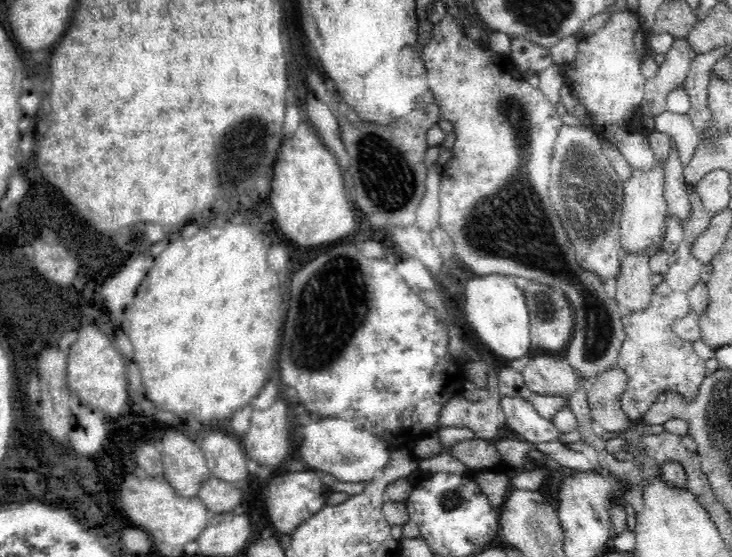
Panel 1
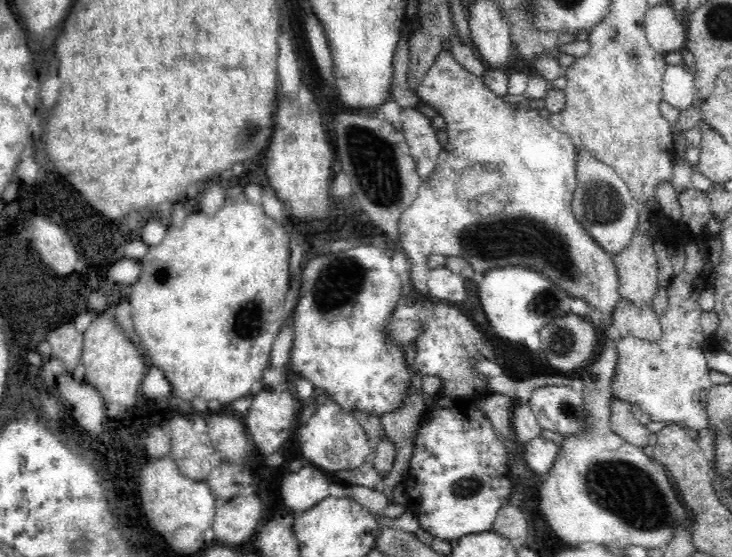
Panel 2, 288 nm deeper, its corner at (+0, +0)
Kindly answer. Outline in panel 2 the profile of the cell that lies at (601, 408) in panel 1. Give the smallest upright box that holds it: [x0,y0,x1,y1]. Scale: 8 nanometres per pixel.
[612,398,652,448]

